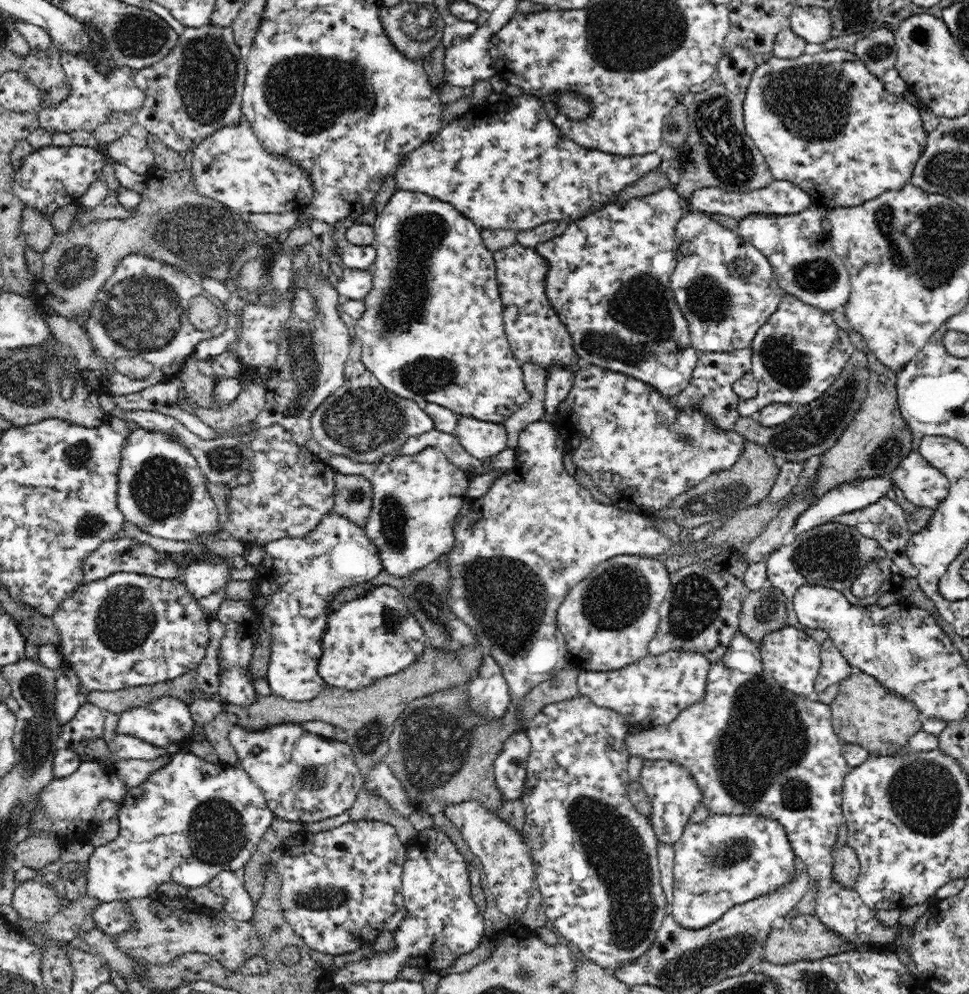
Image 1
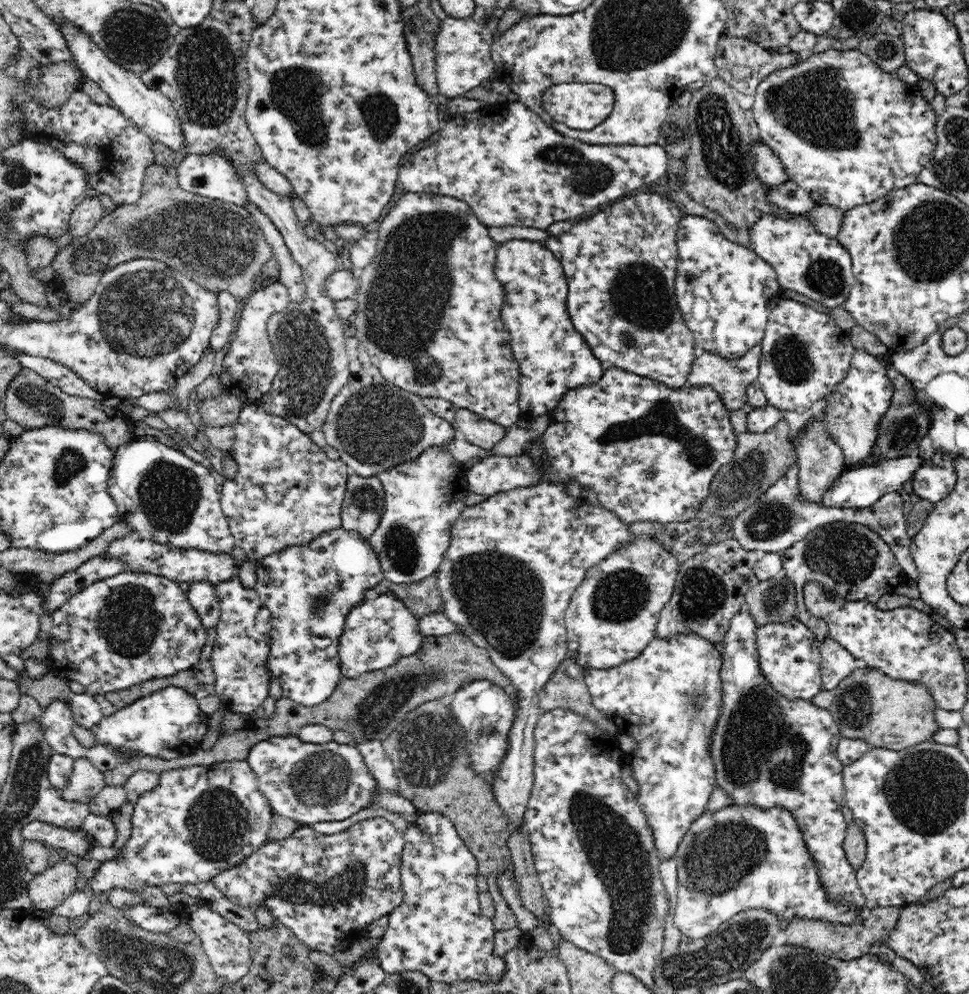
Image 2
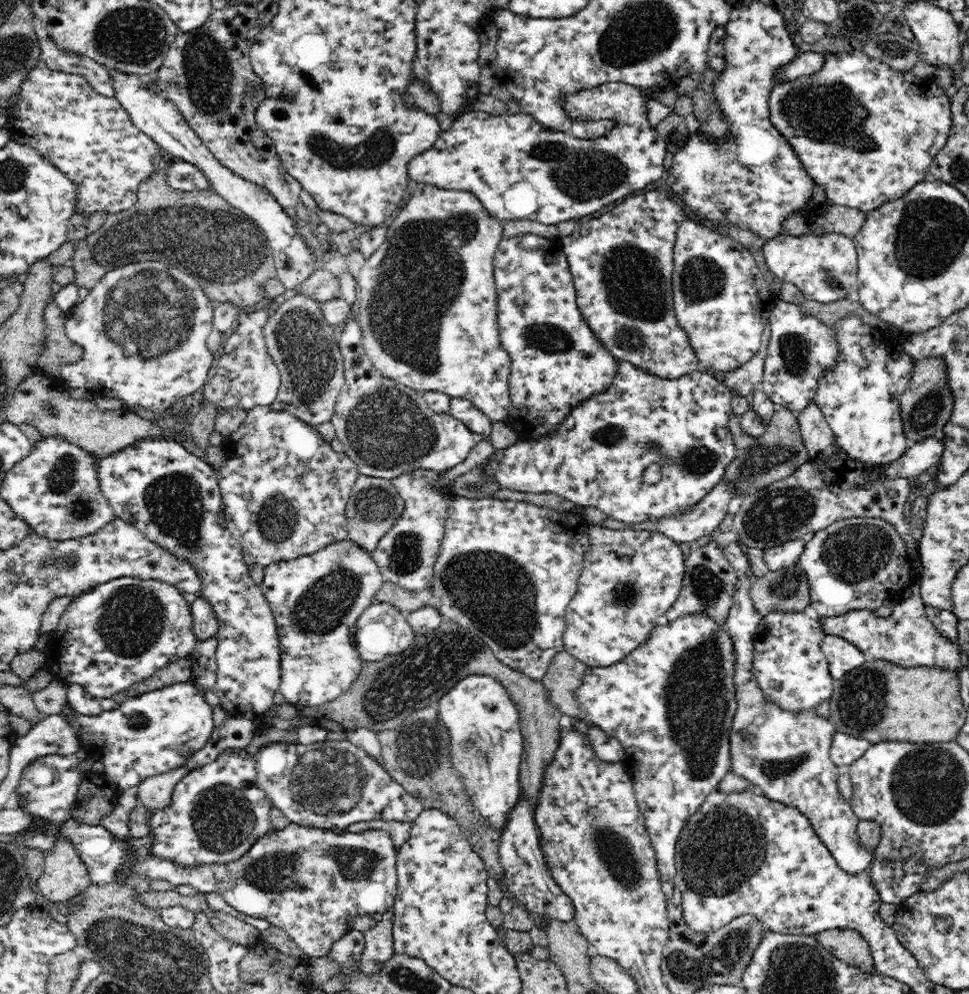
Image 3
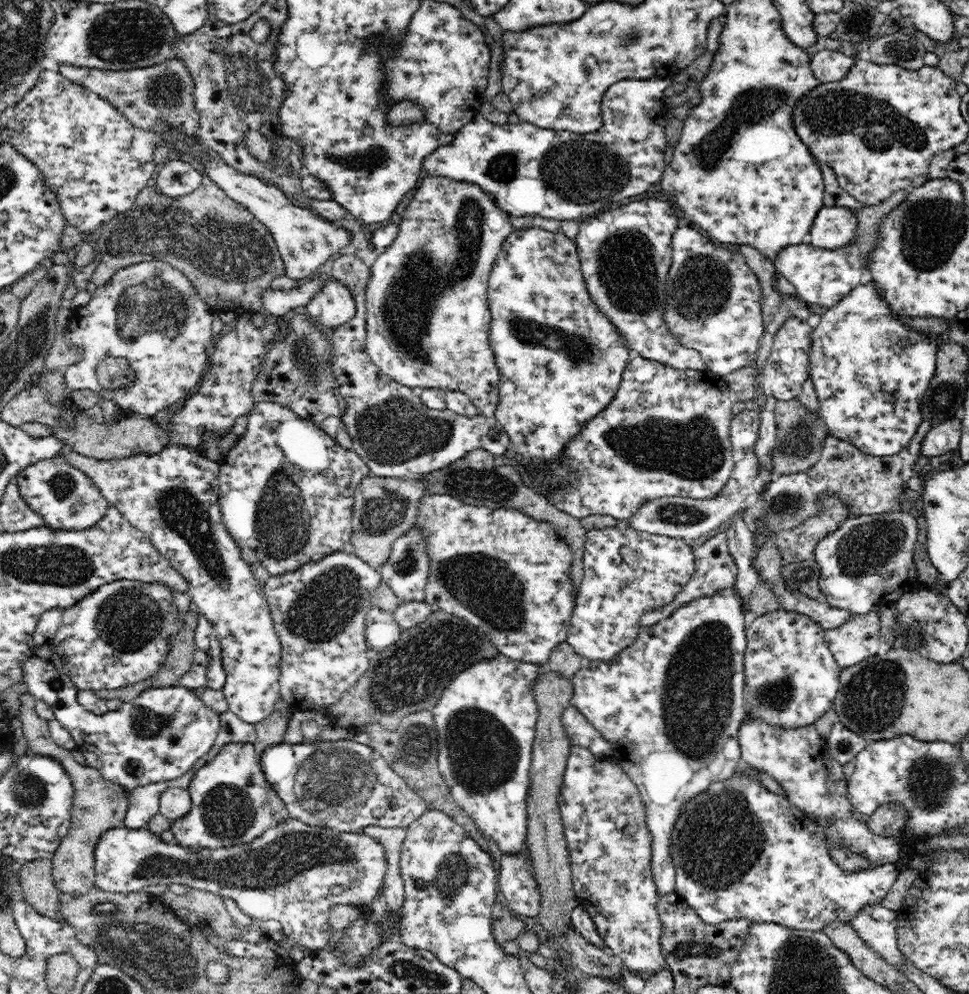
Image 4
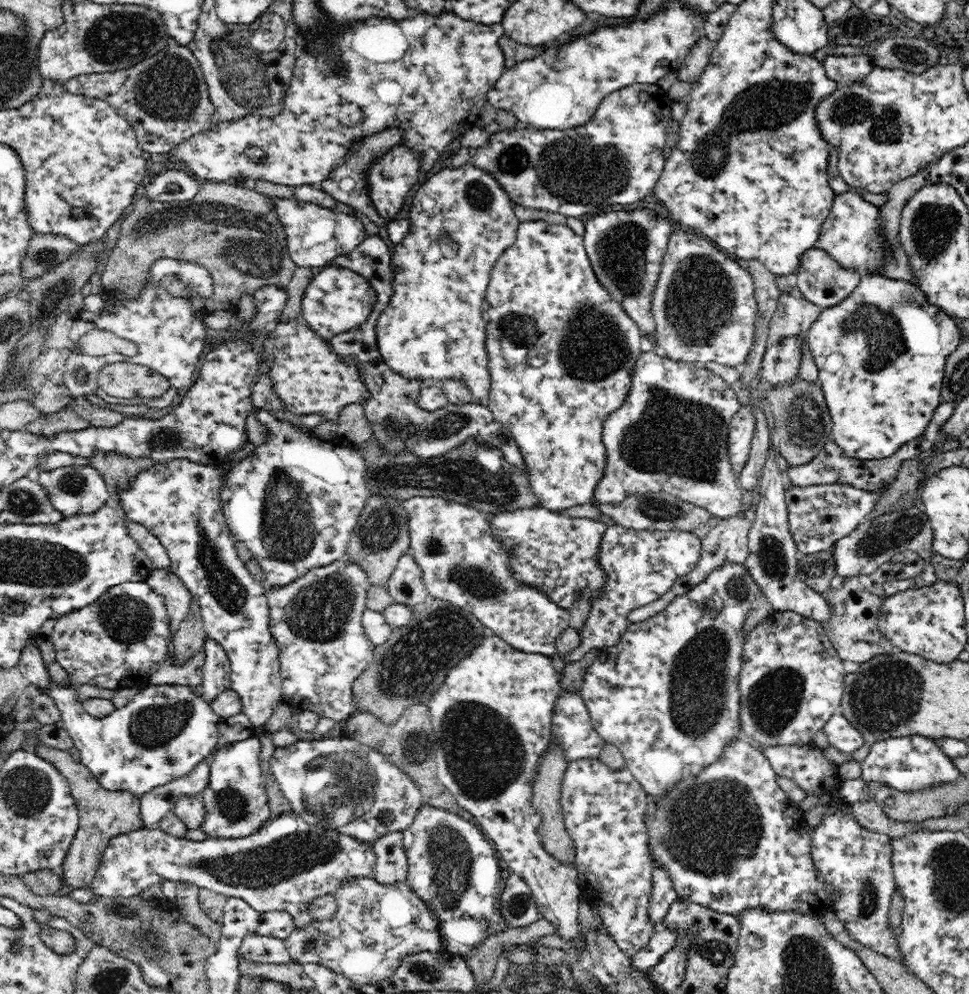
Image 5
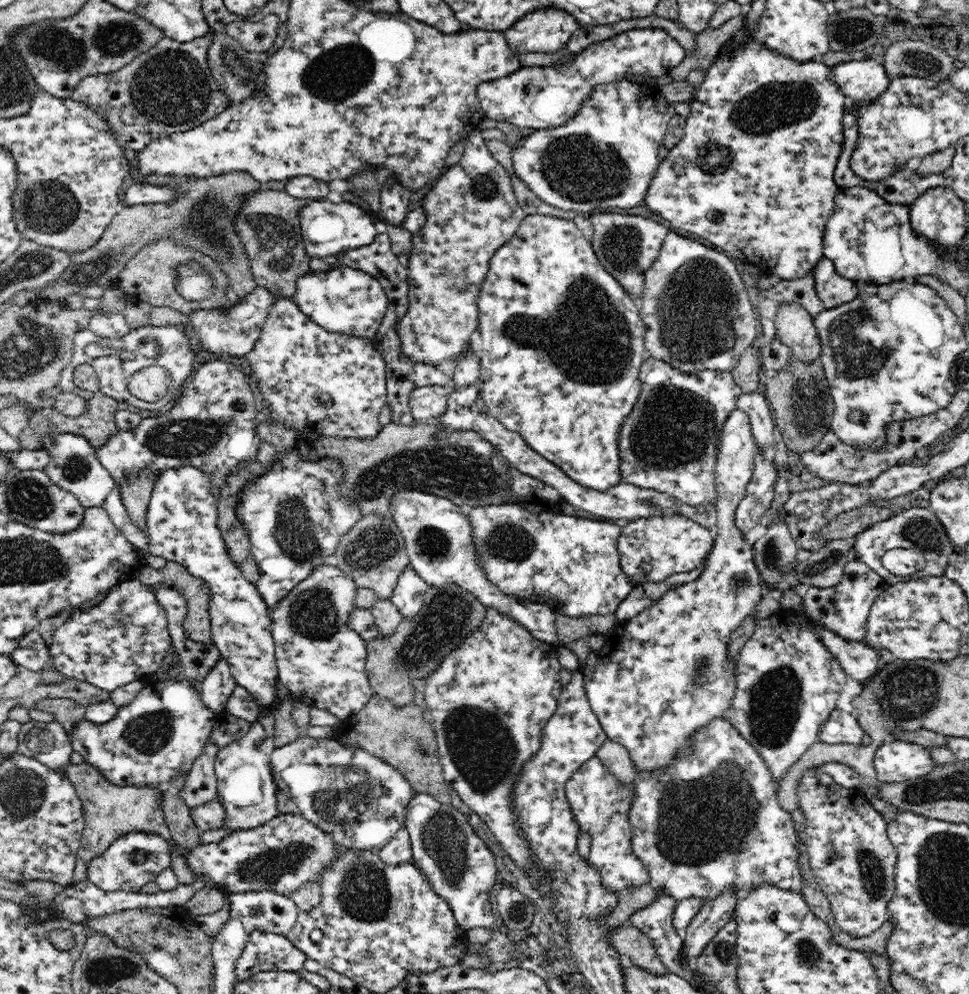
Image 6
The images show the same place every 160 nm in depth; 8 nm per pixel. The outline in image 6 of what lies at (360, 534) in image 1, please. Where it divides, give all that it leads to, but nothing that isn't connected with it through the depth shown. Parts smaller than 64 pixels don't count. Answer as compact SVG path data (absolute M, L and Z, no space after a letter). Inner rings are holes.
M323 563L270 610L279 682L291 696L331 712L344 723L373 696L366 673L367 641L349 628L356 592L352 576Z

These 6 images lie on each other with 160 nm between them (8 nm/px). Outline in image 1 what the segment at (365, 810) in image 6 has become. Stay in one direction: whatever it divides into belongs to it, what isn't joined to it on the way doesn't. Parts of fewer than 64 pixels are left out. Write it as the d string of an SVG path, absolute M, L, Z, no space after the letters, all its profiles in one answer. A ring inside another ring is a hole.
M236 724L228 733L230 744L235 748L238 764L251 776L251 779L262 789L268 808L276 818L302 822L320 822L348 812L356 802L360 790L363 789L363 776L356 765L355 752L351 746L336 739L327 739L312 734L301 724L275 724L260 730L250 730Z

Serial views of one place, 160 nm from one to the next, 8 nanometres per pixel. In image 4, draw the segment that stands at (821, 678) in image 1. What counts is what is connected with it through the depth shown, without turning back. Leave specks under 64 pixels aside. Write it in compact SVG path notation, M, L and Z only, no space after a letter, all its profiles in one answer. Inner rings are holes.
M874 605L868 614L852 613L844 625L824 631L824 640L840 668L848 668L878 654L880 650L880 607Z

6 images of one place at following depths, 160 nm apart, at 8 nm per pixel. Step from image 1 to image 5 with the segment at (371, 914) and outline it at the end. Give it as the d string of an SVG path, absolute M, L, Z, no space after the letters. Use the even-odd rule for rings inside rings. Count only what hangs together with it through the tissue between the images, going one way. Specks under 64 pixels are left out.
M293 812L282 813L268 819L258 832L244 837L207 837L206 840L193 841L184 837L175 837L162 832L157 827L142 827L126 834L115 836L101 855L96 876L90 889L98 897L136 897L149 886L162 880L196 884L199 888L208 888L227 897L236 897L247 901L258 911L272 912L274 909L287 909L294 917L296 927L305 927L315 920L308 906L314 898L332 894L342 880L356 876L375 876L376 855L373 847L356 838L322 827L320 824L308 824L301 816Z

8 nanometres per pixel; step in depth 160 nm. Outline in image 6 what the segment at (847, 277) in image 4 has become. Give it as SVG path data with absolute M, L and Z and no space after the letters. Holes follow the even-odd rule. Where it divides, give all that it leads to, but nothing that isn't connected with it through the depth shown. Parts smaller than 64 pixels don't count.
M823 256L813 268L813 273L815 289L824 308L840 306L858 296L860 285L837 274L830 259Z

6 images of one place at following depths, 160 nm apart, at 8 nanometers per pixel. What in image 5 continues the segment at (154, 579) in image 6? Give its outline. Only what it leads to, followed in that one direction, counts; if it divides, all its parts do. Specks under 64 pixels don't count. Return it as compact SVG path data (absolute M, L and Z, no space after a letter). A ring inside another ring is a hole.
M193 599L190 602L188 617L182 620L178 630L173 634L173 660L182 664L190 660L195 653L201 653L206 639L200 605Z

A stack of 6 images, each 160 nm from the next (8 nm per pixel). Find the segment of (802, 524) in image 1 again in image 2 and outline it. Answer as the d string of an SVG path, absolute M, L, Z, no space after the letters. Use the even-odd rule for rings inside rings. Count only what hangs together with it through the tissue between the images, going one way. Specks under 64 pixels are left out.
M919 454L914 456L902 456L894 460L882 460L877 464L870 464L864 467L844 471L838 479L826 490L823 495L822 505L834 508L869 508L872 504L880 501L886 494L897 492L908 480L912 480L922 464Z

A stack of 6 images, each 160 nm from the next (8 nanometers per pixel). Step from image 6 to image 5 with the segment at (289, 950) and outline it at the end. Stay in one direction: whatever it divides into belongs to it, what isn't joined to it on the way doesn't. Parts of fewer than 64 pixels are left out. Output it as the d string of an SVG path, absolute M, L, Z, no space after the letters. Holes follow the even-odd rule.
M248 934L243 938L239 954L250 962L260 964L293 963L285 941L268 936Z

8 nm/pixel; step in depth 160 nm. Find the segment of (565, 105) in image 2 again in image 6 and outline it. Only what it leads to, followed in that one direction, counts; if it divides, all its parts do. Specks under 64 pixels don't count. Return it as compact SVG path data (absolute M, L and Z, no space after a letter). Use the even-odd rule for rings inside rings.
M632 81L606 82L594 85L584 104L566 124L536 129L512 149L512 175L527 184L540 200L567 212L605 212L611 208L634 208L643 204L661 159L658 150L663 141L675 103L670 102L657 87Z

